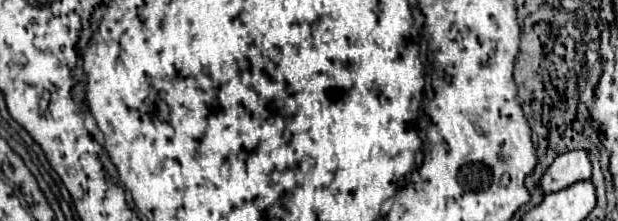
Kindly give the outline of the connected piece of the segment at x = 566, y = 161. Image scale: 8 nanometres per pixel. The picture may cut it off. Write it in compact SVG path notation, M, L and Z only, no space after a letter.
M570 150L560 154L546 174L542 176L542 188L546 194L568 188L574 182L592 178L592 162L586 150Z

